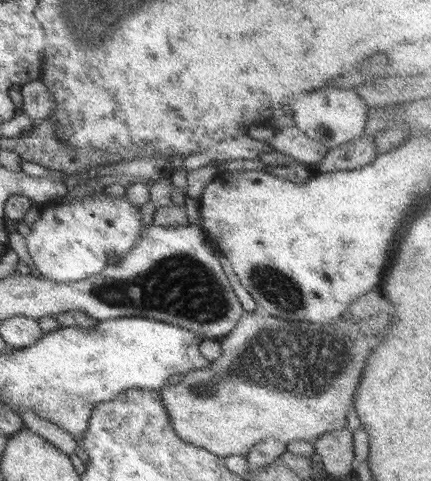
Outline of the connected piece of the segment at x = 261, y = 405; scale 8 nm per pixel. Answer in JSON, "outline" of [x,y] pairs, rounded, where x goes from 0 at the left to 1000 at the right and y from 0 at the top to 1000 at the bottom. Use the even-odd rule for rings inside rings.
{"outline":[[[596,642],[585,651],[571,651],[555,663],[550,678],[527,696],[510,703],[513,740],[490,751],[478,763],[450,769],[425,780],[411,798],[383,798],[369,811],[378,840],[394,865],[399,888],[406,892],[411,906],[429,919],[441,919],[452,927],[483,936],[490,944],[506,950],[524,948],[571,948],[578,936],[624,911],[638,911],[643,919],[664,923],[673,929],[684,927],[705,917],[722,921],[735,919],[735,913],[752,902],[770,902],[780,894],[791,894],[805,884],[805,857],[821,848],[821,823],[826,811],[838,796],[845,780],[854,742],[868,732],[870,723],[870,686],[865,696],[845,696],[835,688],[838,665],[865,665],[868,653],[854,642],[840,642],[831,659],[824,663],[800,663],[796,657],[773,663],[763,676],[722,672],[722,669],[682,669],[619,653],[606,642]]]}

